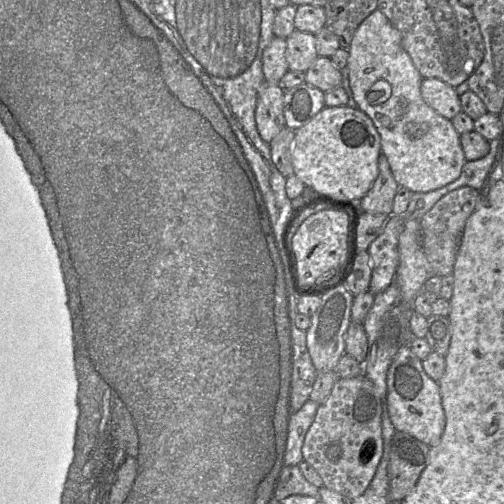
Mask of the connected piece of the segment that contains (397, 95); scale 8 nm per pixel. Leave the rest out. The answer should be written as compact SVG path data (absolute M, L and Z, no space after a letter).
M376 9L357 28L348 52L347 68L353 97L358 109L372 120L377 129L380 135L381 153L387 158L399 186L411 192L425 193L455 181L466 162L460 134L451 120L438 114L423 100L420 91L423 77L403 48L399 30L379 9Z

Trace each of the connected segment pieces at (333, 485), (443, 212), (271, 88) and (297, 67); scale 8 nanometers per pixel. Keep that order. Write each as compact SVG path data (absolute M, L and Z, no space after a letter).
M365 374L335 382L329 397L319 405L302 447L303 460L318 472L325 487L351 500L366 491L384 451L381 415L377 389Z
M469 186L457 188L439 199L419 220L422 247L431 266L431 275L440 277L453 275L462 233L475 209L478 193L479 191Z
M264 81L258 90L255 121L260 137L268 144L286 127L283 110L284 89Z
M295 29L286 38L286 43L289 71L306 72L318 58L314 34Z

